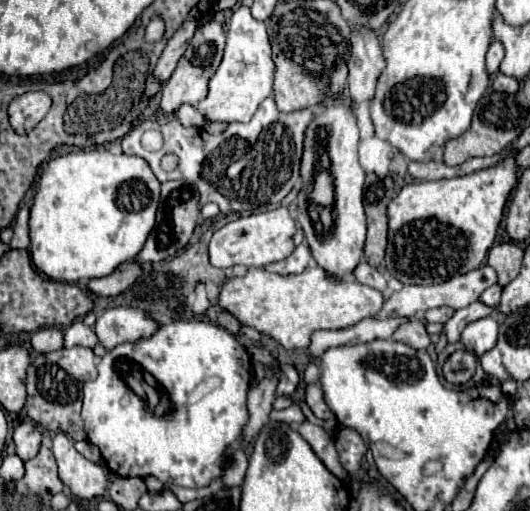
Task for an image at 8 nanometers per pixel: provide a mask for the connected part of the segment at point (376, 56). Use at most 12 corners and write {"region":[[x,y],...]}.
{"region":[[374,31],[352,33],[352,105],[374,99],[386,67]]}

